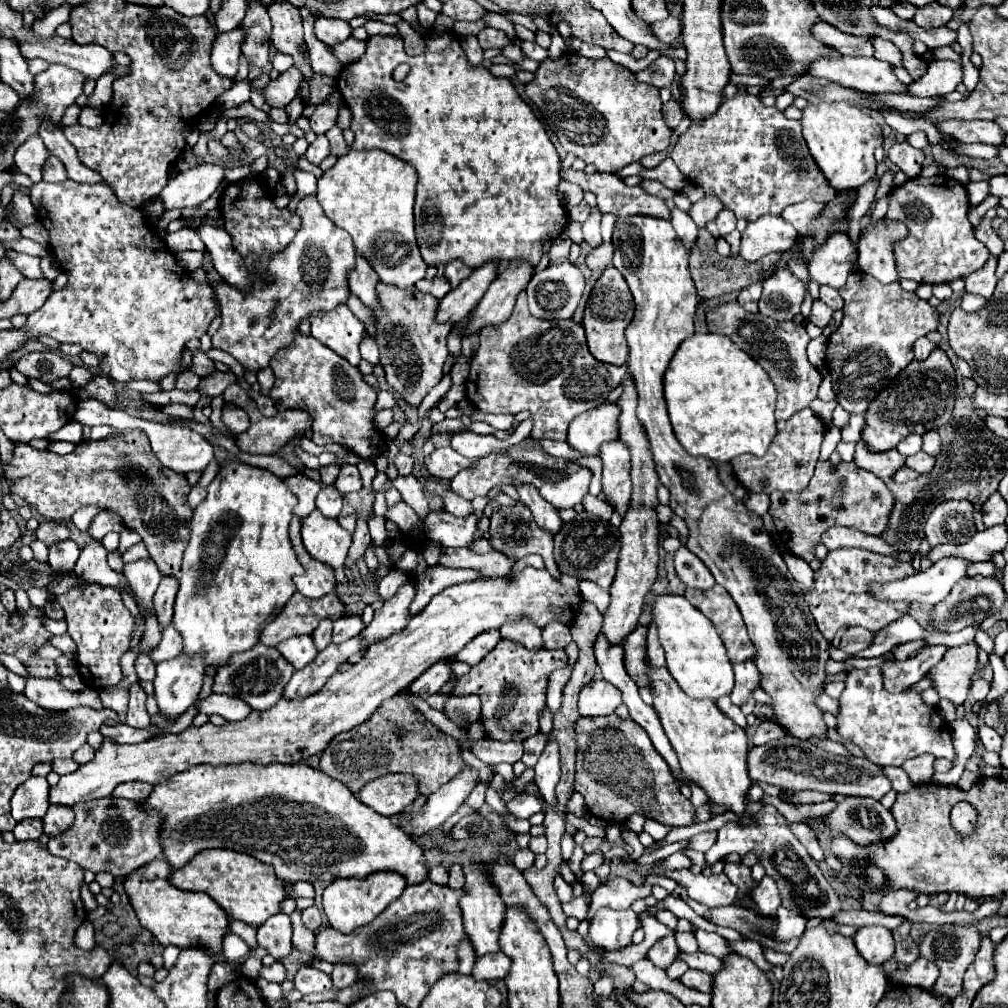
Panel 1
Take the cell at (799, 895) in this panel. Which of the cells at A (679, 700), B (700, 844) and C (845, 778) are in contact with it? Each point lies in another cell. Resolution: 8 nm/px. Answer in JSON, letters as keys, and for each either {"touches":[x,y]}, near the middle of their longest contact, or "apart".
{"A":{"touches":[748,827]},"B":{"touches":[712,844]},"C":"apart"}

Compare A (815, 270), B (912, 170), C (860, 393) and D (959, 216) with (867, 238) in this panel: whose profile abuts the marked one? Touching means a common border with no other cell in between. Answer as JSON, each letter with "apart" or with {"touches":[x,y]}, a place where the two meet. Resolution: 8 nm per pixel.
{"A":{"touches":[857,255]},"B":"apart","C":{"touches":[876,278]},"D":{"touches":[897,241]}}

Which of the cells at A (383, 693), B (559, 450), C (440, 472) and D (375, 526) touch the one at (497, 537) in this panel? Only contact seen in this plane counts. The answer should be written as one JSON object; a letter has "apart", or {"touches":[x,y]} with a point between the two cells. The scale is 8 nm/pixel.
{"A":{"touches":[551,575]},"B":"apart","C":"apart","D":"apart"}

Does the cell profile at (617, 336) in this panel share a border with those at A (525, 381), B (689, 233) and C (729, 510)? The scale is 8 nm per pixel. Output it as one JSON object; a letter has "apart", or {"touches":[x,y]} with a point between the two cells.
{"A":{"touches":[593,355]},"B":"apart","C":{"touches":[634,308]}}

